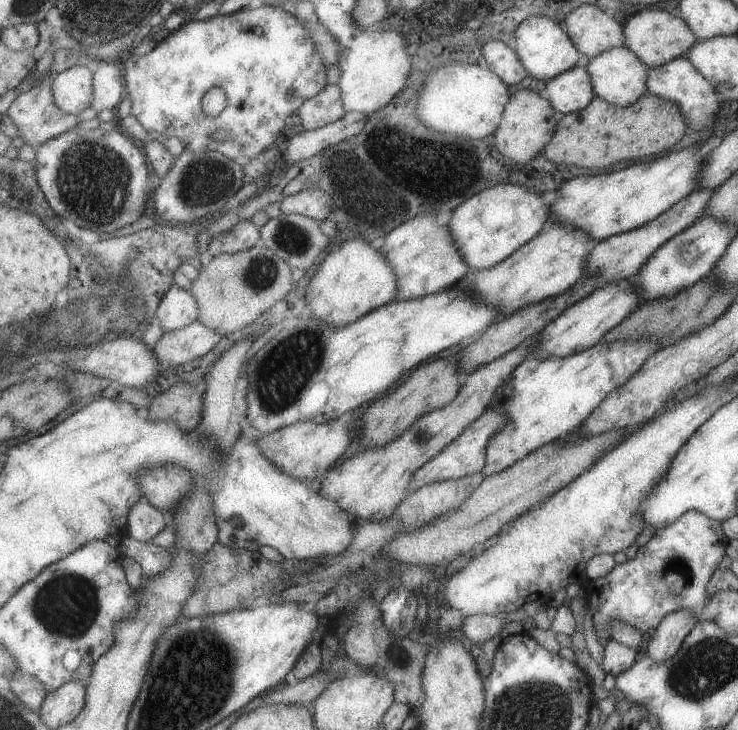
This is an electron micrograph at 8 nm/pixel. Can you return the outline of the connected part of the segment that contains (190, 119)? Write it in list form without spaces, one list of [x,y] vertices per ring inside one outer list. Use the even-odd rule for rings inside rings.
[[[255,3],[252,6],[242,8],[235,14],[219,15],[203,20],[185,21],[180,27],[170,35],[162,35],[158,39],[158,43],[150,53],[146,55],[137,55],[131,53],[123,58],[123,69],[125,72],[125,80],[127,82],[127,93],[129,94],[132,106],[131,113],[136,120],[152,135],[159,139],[166,137],[180,138],[186,146],[187,150],[193,152],[209,152],[209,151],[221,151],[234,161],[255,159],[259,157],[262,152],[265,152],[269,146],[273,144],[280,144],[283,146],[285,139],[283,138],[283,132],[285,132],[285,126],[289,125],[289,116],[291,114],[297,114],[304,105],[305,101],[316,97],[319,93],[323,93],[329,86],[327,85],[327,68],[326,62],[321,55],[318,55],[316,44],[313,42],[309,29],[305,26],[305,23],[297,16],[293,16],[291,12],[283,10],[283,8],[273,5],[263,5],[261,3]],[[213,87],[221,87],[227,92],[229,106],[227,110],[220,114],[218,117],[208,115],[204,111],[204,96],[208,90]],[[217,130],[225,130],[229,135],[226,141],[219,142],[217,139],[209,138],[209,134],[215,134]]]

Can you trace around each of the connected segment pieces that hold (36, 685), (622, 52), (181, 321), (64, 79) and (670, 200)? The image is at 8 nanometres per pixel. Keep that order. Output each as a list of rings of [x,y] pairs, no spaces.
[[[17,669],[11,676],[9,685],[11,690],[18,696],[21,702],[24,702],[32,711],[39,713],[49,694],[45,684],[39,677],[23,672]]]
[[[621,46],[606,50],[594,59],[584,59],[582,63],[588,70],[596,96],[604,98],[606,103],[616,107],[631,106],[647,93],[648,67],[628,47]]]
[[[173,284],[157,308],[159,325],[166,331],[182,329],[200,318],[200,304],[192,290]]]
[[[75,65],[56,75],[54,97],[66,113],[77,115],[92,107],[96,94],[94,74],[91,67]]]
[[[689,147],[674,148],[659,157],[641,160],[640,164],[611,174],[575,177],[559,186],[560,199],[550,206],[550,214],[557,223],[581,229],[594,243],[636,229],[694,190],[704,157],[698,157],[697,153]]]

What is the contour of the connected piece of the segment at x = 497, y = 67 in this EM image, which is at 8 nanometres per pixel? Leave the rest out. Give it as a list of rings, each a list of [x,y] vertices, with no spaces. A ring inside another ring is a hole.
[[[503,41],[488,42],[483,48],[482,62],[511,86],[529,77],[528,68],[521,62],[515,46]]]

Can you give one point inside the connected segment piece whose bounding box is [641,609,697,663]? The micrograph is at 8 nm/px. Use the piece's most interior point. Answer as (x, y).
(667, 635)

